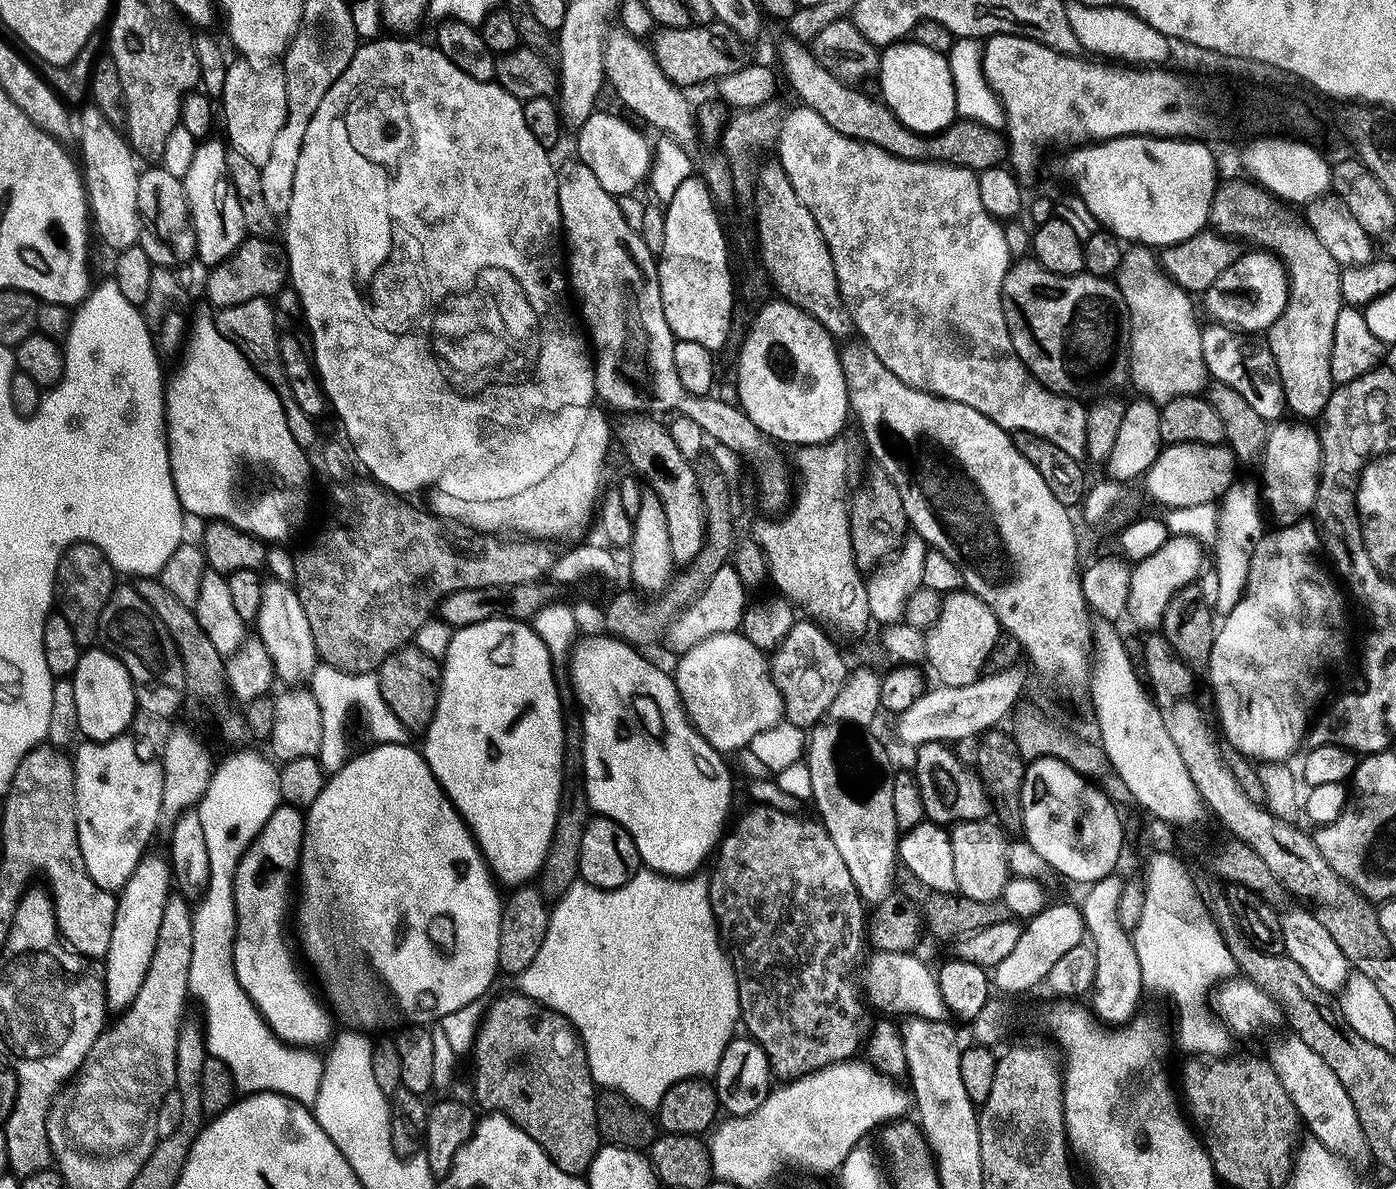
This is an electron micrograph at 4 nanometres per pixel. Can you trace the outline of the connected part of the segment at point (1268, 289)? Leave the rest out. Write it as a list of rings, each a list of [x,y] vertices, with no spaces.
[[[1252,250],[1245,256],[1237,258],[1233,264],[1228,264],[1224,269],[1216,272],[1214,282],[1203,293],[1204,308],[1213,316],[1217,325],[1223,326],[1229,330],[1237,328],[1240,332],[1260,332],[1267,333],[1268,327],[1282,314],[1288,301],[1288,270],[1284,263],[1280,261],[1279,256],[1272,255],[1267,250]]]

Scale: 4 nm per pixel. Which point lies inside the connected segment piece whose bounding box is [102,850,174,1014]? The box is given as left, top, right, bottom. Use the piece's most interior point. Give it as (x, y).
(139, 905)

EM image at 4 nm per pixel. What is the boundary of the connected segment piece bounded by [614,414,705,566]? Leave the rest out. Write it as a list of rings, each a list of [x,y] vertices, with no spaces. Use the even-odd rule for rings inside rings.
[[[624,414],[620,421],[614,424],[614,440],[624,447],[628,460],[632,463],[631,471],[656,497],[662,502],[662,510],[666,514],[666,530],[670,532],[670,550],[673,561],[677,565],[685,566],[695,558],[705,541],[705,513],[703,498],[700,496],[699,482],[696,481],[696,469],[693,461],[687,460],[668,433],[668,424],[663,419],[652,414]]]

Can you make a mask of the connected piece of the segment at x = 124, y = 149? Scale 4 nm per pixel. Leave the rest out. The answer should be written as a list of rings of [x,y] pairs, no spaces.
[[[88,106],[82,111],[84,112],[81,118],[78,118],[81,152],[79,155],[93,227],[101,240],[112,248],[111,251],[128,249],[139,243],[140,236],[140,215],[137,206],[140,168],[136,166],[138,162],[135,153],[123,133],[97,108]]]

